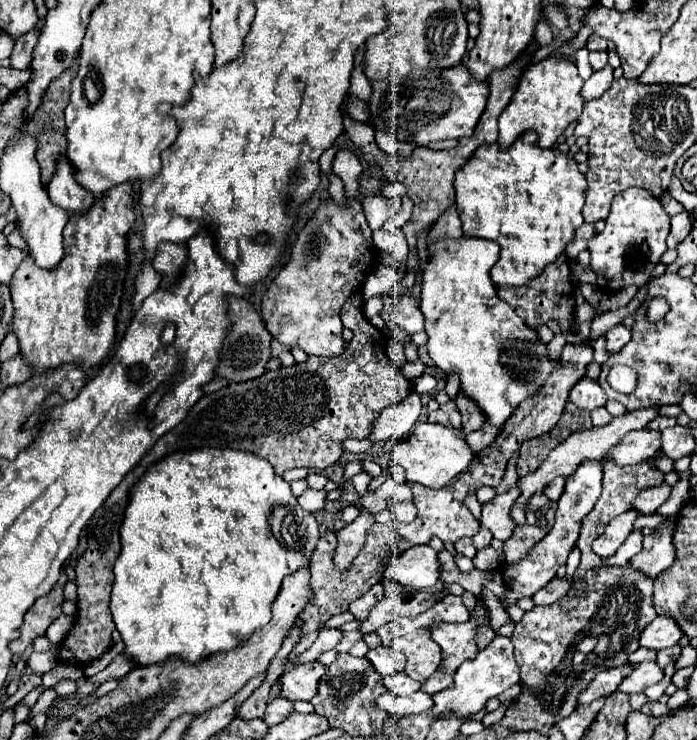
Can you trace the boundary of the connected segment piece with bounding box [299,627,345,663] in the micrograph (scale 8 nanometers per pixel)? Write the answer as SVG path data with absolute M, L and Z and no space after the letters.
M331 627L331 629L321 629L319 631L319 637L317 637L317 641L299 657L299 663L305 663L305 661L315 661L315 659L319 659L319 655L321 653L325 653L325 651L329 651L329 649L335 649L339 643L341 643L341 639L343 639L343 631L341 629L337 629L337 627Z

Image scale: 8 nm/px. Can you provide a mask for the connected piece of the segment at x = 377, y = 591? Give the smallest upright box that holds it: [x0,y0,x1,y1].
[349,583,385,621]

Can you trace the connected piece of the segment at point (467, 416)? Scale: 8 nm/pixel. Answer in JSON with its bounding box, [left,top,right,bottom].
[455,393,485,435]

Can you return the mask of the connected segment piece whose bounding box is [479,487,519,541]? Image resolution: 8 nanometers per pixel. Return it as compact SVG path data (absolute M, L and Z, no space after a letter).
M513 487L511 491L497 495L495 499L481 505L479 523L481 523L481 527L489 529L495 539L507 541L513 535L515 527L513 527L513 521L509 519L509 511L511 511L511 505L515 503L517 495L519 495L519 491L517 491L517 487Z

